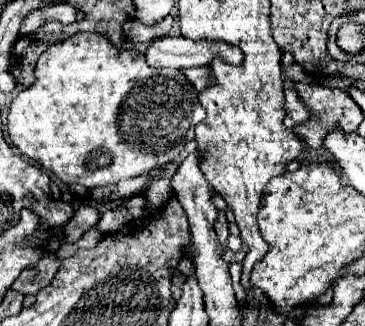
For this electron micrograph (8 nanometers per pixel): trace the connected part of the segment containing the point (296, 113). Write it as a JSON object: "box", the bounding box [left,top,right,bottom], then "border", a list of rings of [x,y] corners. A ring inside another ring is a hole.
{"box":[284,91,310,129],"border":[[[286,91],[284,93],[286,97],[286,111],[288,111],[288,117],[286,117],[286,127],[288,129],[296,129],[298,125],[304,125],[310,121],[310,111],[308,107],[304,105],[304,101],[298,97],[296,91]]]}

